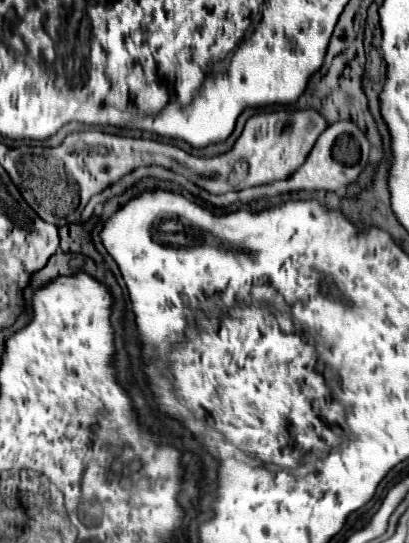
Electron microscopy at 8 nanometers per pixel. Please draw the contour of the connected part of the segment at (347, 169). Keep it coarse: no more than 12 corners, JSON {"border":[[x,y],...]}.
{"border":[[353,122],[329,124],[303,166],[255,194],[337,190],[357,180],[369,142]]}

